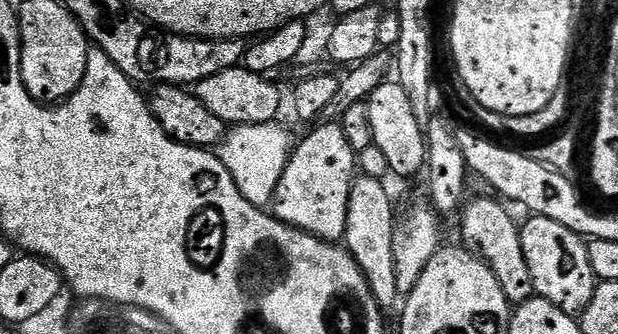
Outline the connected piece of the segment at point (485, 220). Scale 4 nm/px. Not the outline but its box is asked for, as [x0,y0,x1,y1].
[461,198,535,305]

